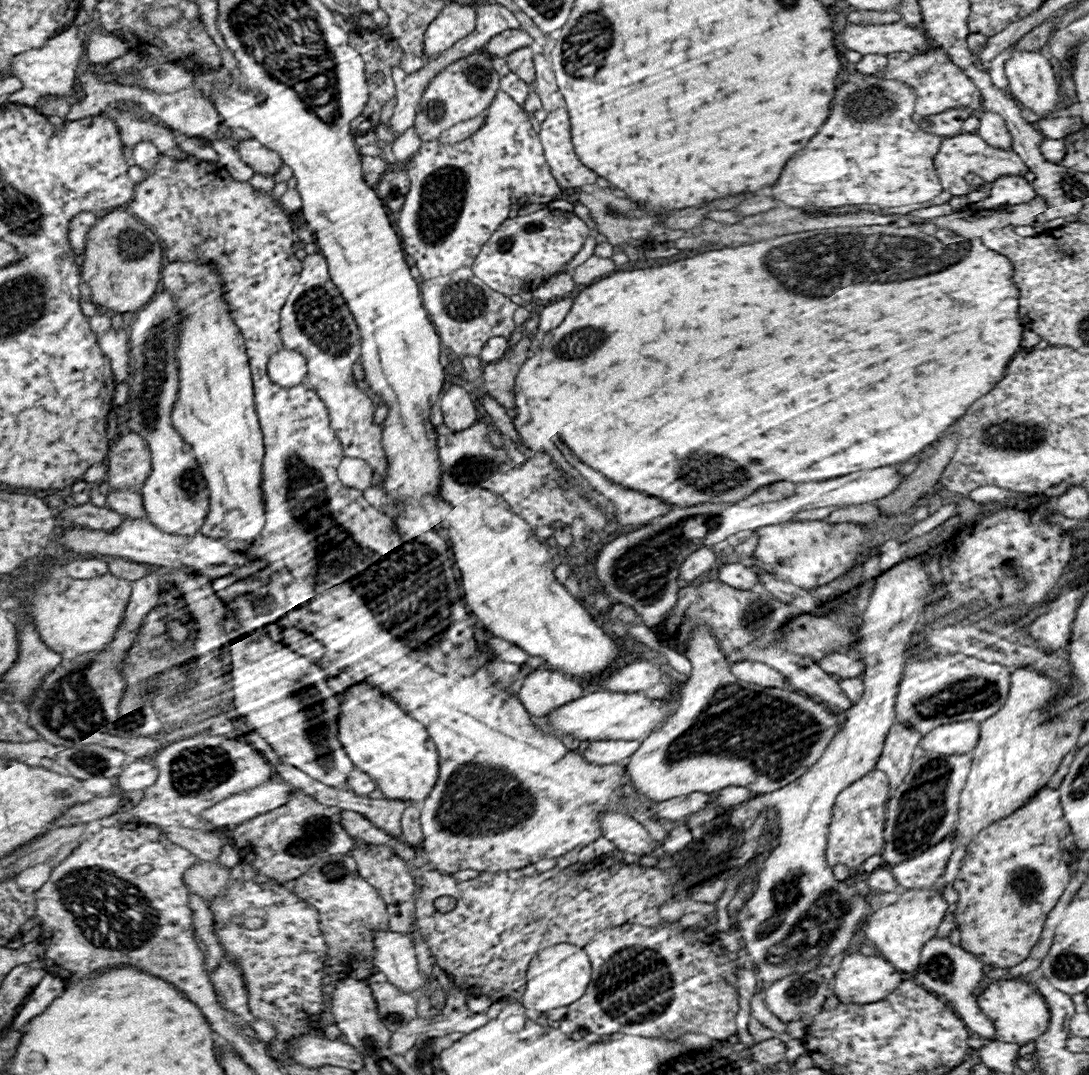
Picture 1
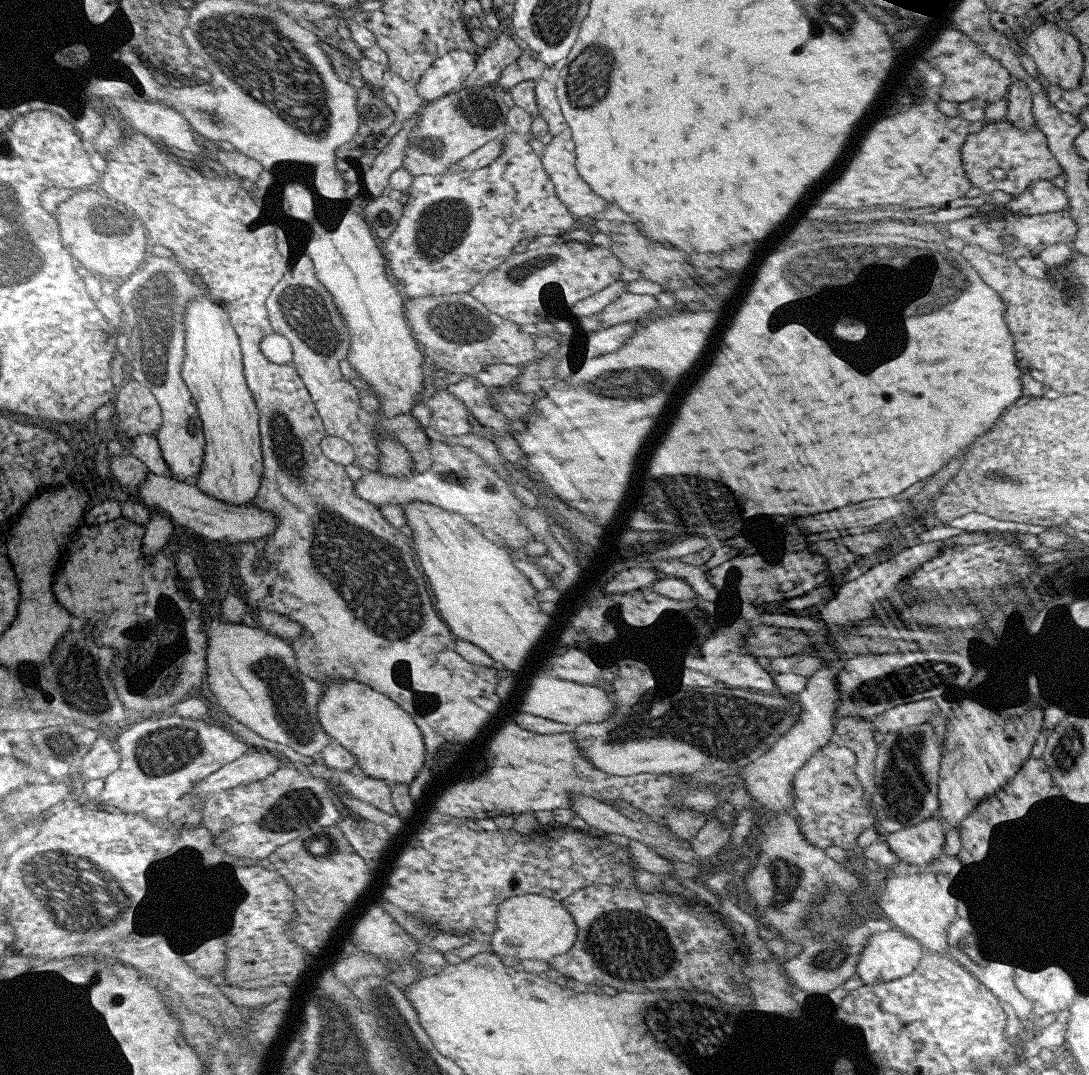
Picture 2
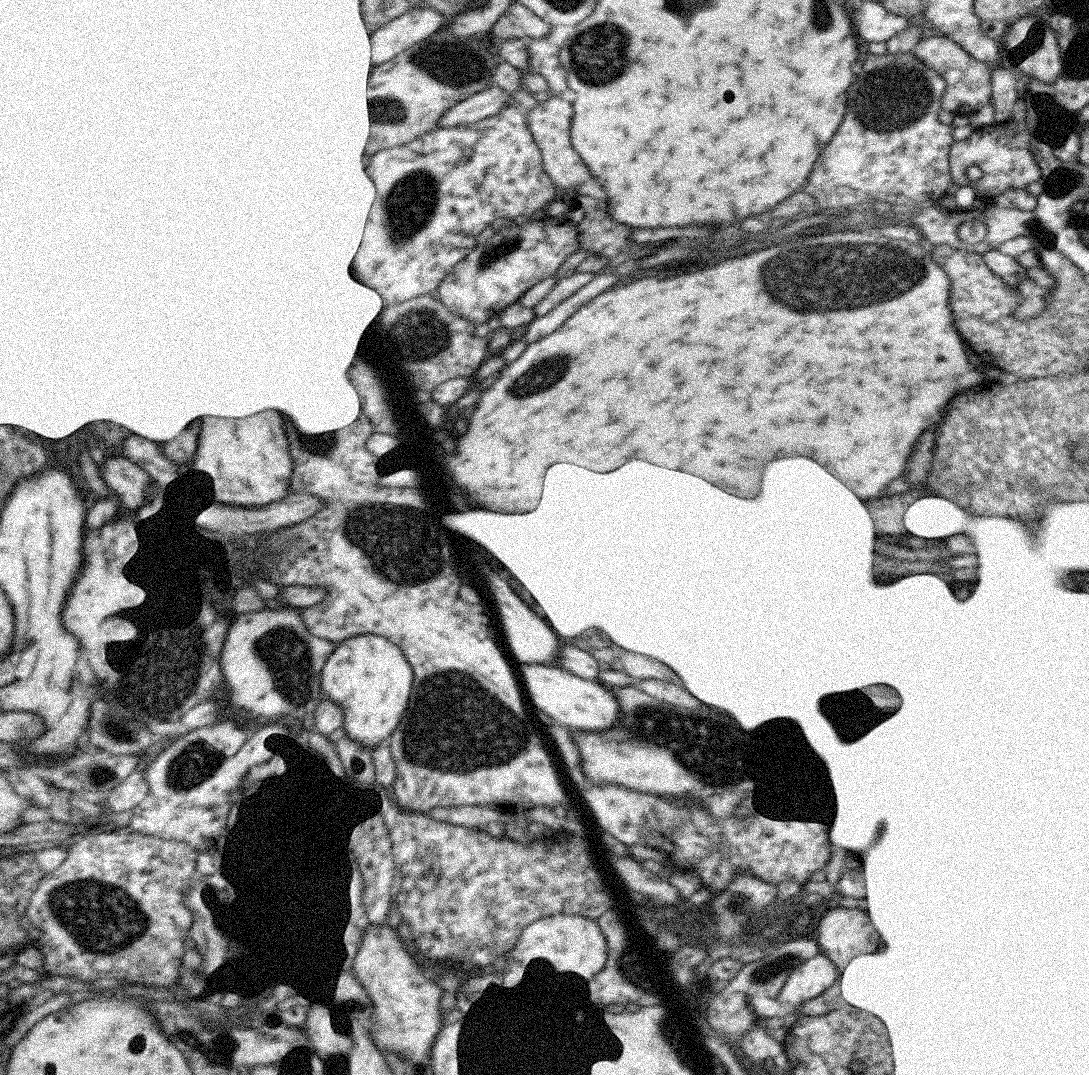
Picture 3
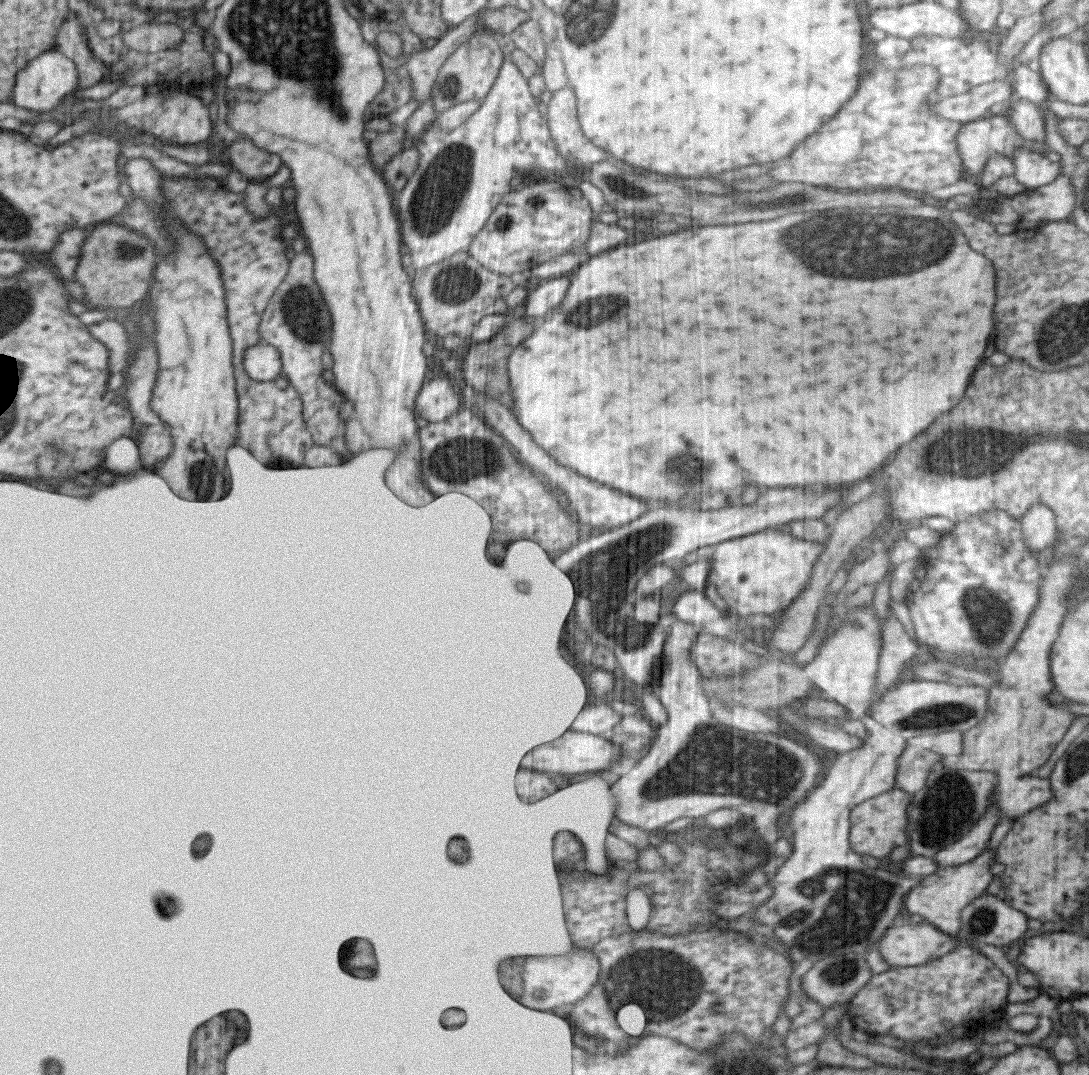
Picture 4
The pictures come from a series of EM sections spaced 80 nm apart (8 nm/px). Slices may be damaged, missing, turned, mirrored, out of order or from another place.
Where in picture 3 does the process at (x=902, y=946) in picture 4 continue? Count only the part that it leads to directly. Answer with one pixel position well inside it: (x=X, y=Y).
(x=809, y=981)

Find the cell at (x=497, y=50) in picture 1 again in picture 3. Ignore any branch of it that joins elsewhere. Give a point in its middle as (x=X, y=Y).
(x=520, y=23)

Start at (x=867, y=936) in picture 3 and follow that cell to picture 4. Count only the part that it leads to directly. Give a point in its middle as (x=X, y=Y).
(x=938, y=897)

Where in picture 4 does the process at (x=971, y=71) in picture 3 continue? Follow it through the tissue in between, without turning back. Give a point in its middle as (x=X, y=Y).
(x=967, y=63)

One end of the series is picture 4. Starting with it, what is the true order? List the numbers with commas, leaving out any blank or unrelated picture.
4, 1, 2, 3

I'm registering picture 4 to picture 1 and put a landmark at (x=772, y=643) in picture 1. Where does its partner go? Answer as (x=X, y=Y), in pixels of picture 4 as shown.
(x=757, y=691)

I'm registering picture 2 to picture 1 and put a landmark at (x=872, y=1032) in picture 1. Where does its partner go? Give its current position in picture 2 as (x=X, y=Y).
(x=900, y=1007)

